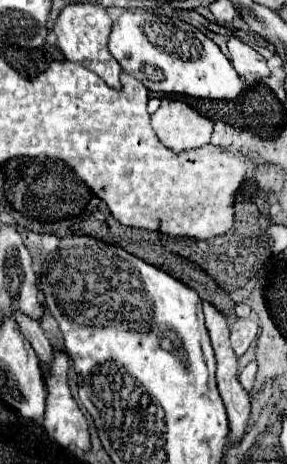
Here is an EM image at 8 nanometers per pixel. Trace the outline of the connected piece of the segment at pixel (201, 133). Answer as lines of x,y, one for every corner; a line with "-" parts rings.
175,99
161,101
161,107
151,115
151,125
159,141
175,153
207,145
213,131
213,121

